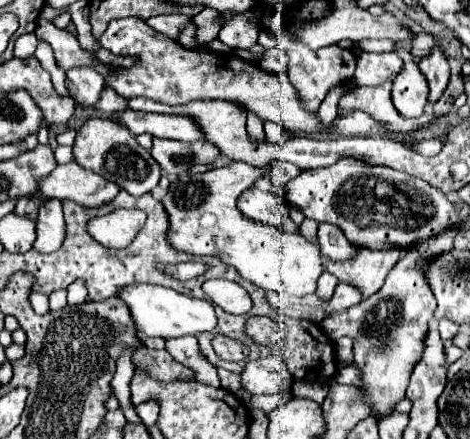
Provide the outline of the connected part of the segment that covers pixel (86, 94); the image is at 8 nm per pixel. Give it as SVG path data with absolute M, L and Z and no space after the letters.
M76 67L66 71L66 87L78 105L94 107L100 101L100 93L106 85L92 67Z

